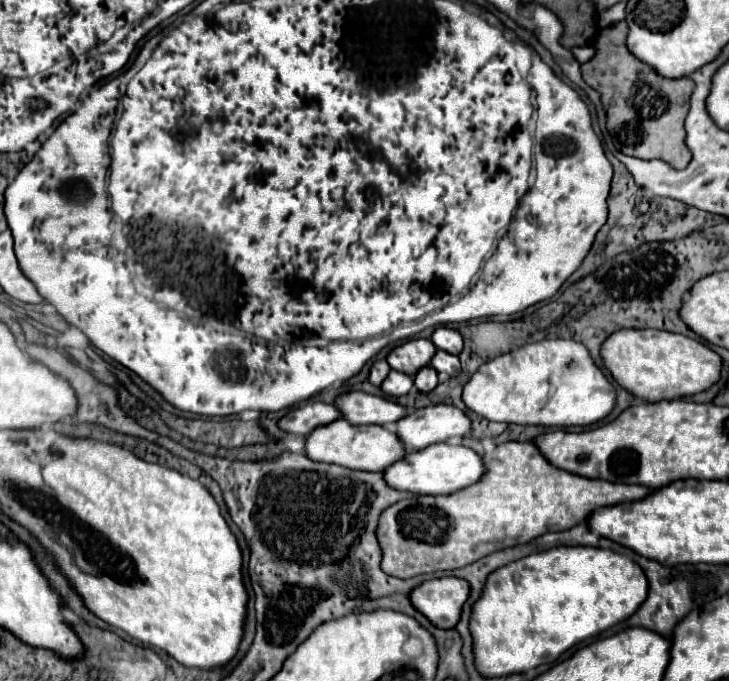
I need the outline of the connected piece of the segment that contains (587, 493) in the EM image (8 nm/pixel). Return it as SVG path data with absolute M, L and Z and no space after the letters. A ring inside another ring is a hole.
M502 442L492 454L484 454L482 462L486 466L482 478L450 496L414 496L388 506L376 528L376 538L382 548L382 572L396 578L412 578L418 574L428 574L436 570L454 570L484 558L490 552L518 546L534 540L544 532L562 532L588 518L588 514L598 506L614 506L620 502L632 502L644 498L650 490L644 486L614 484L608 480L590 480L584 476L558 470L548 464L532 442Z

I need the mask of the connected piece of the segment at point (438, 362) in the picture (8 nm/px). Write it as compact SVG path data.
M438 350L434 358L430 360L430 366L436 368L436 372L446 372L448 376L456 376L460 372L460 360L454 354L448 354L444 350Z

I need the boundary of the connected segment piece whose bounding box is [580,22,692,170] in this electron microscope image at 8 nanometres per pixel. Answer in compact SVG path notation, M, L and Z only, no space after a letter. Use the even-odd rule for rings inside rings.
M618 22L614 26L600 30L600 34L594 40L594 46L596 46L596 54L588 62L584 62L580 70L582 70L584 82L600 94L602 108L606 110L606 128L608 128L610 136L614 138L612 140L614 146L626 156L634 156L634 158L642 158L642 160L658 158L676 170L684 170L692 158L690 150L684 144L684 136L686 136L684 118L690 108L688 98L692 92L692 80L662 78L650 66L642 64L640 60L634 60L634 56L630 56L628 48L626 48L626 22Z

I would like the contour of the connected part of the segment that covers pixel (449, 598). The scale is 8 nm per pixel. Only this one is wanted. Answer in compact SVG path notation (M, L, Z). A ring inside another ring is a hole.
M458 578L428 580L410 592L410 604L442 630L454 628L458 624L466 598L468 584Z

